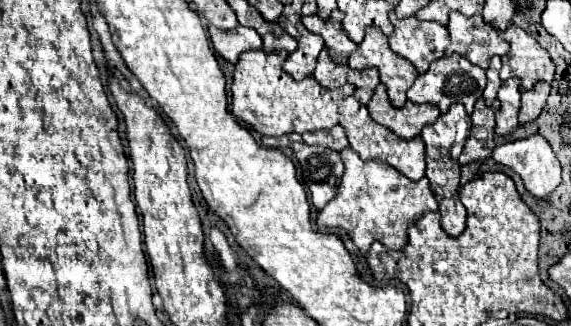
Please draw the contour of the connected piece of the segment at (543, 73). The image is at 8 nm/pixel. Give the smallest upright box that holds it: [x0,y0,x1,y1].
[499,25,555,91]

